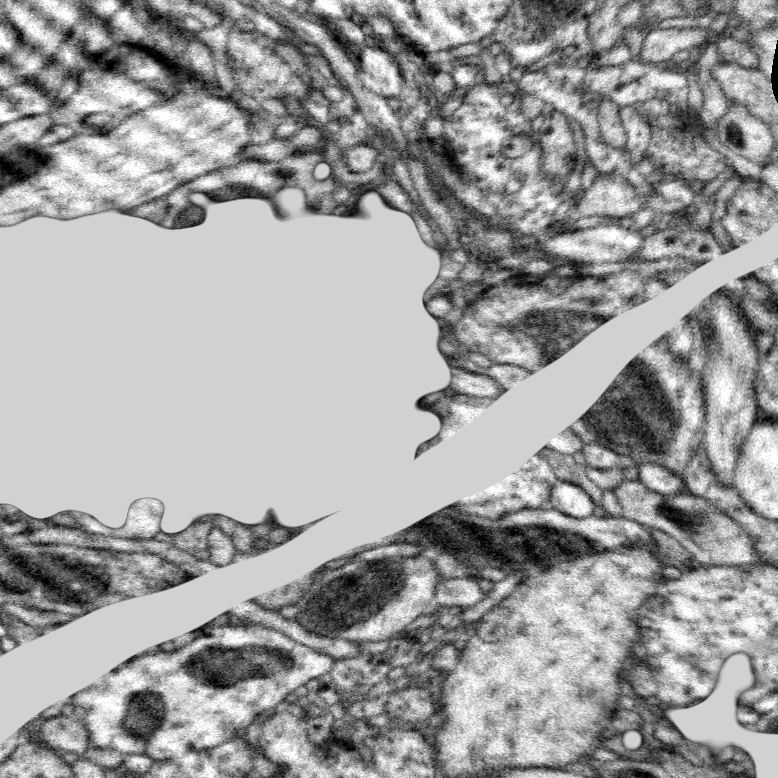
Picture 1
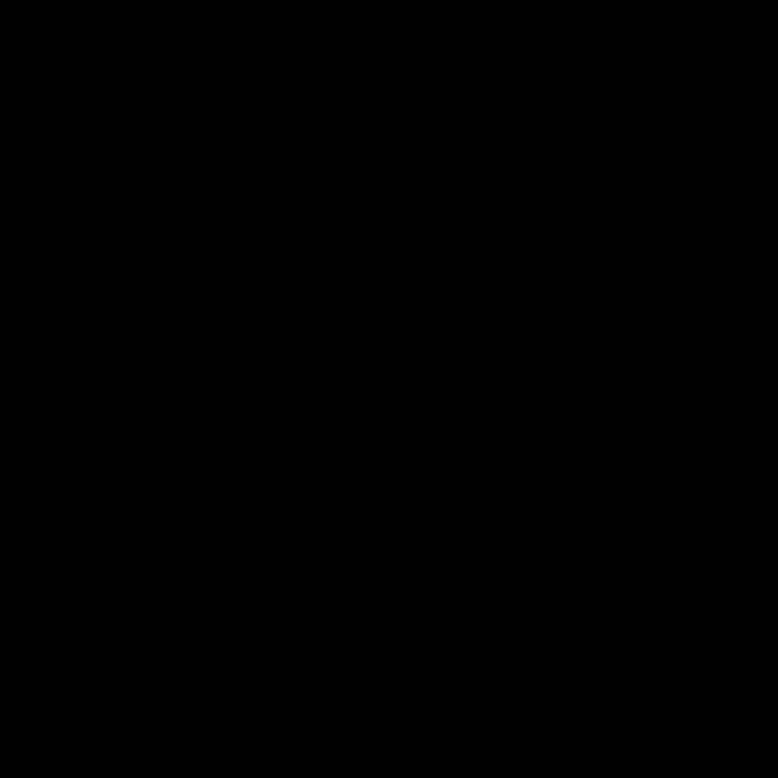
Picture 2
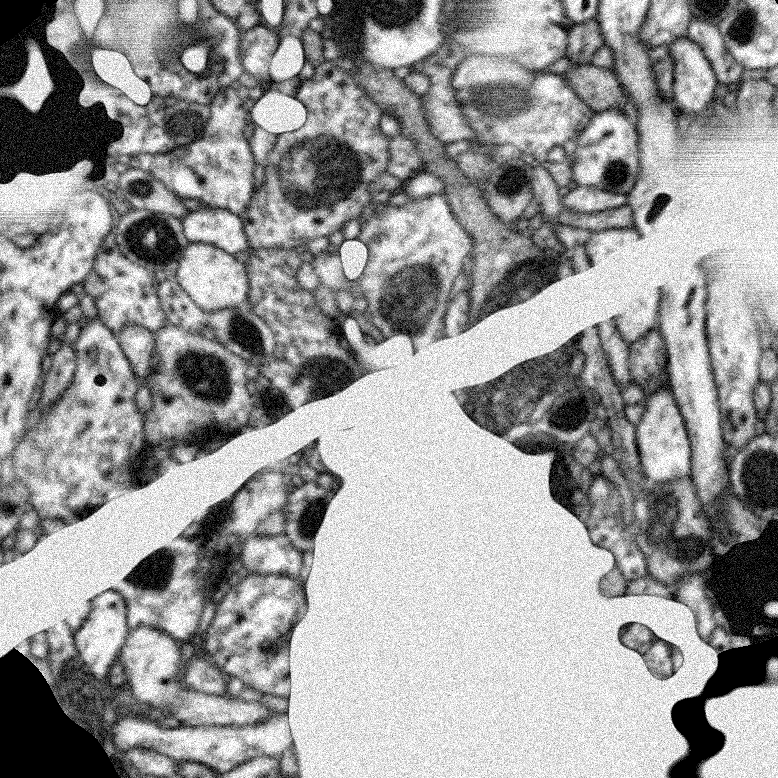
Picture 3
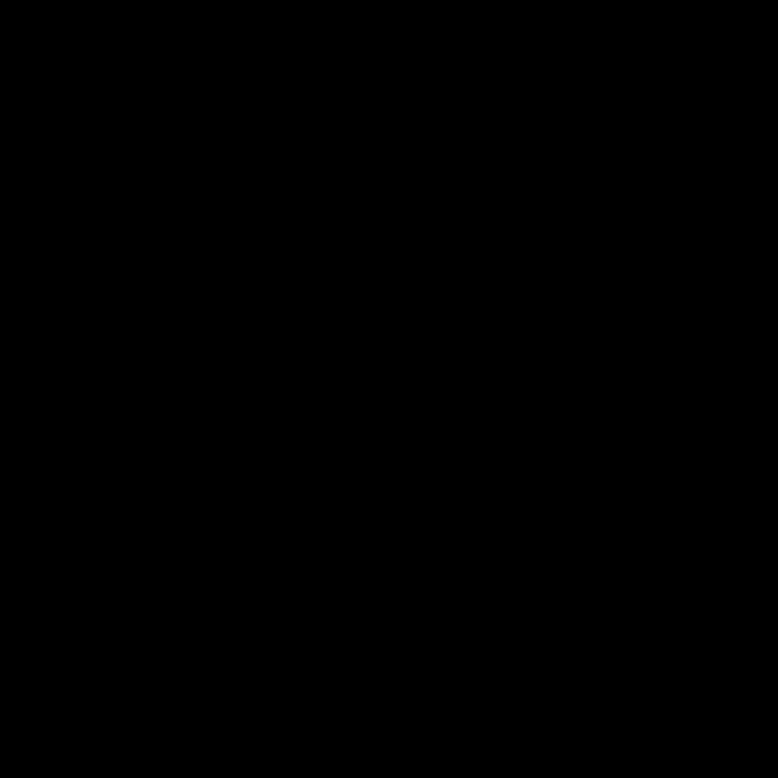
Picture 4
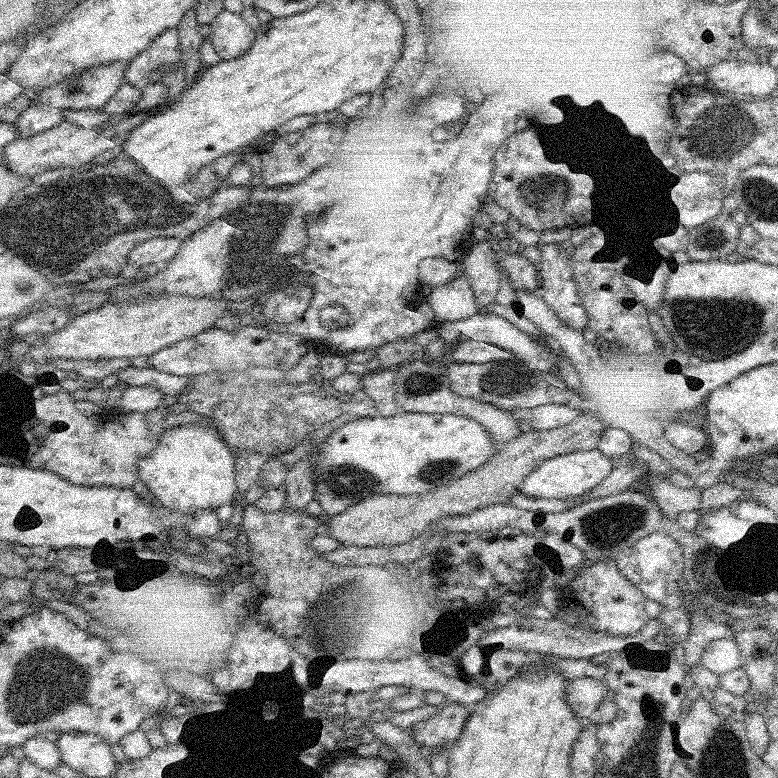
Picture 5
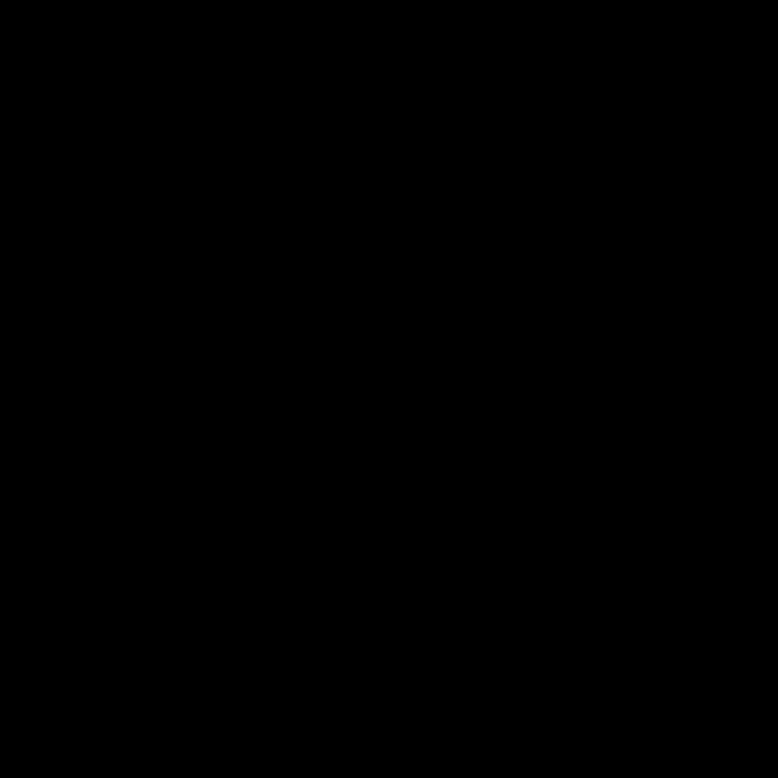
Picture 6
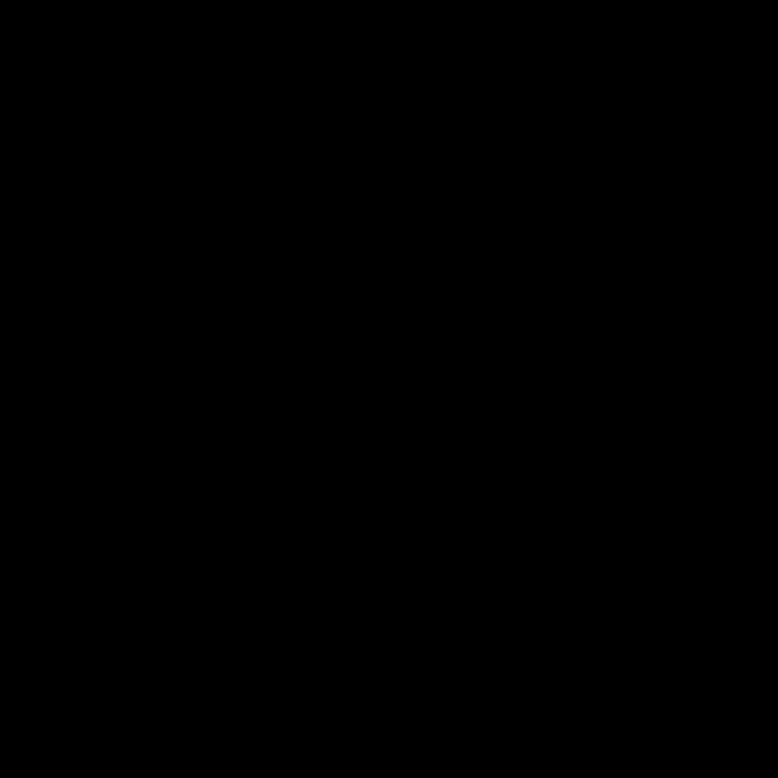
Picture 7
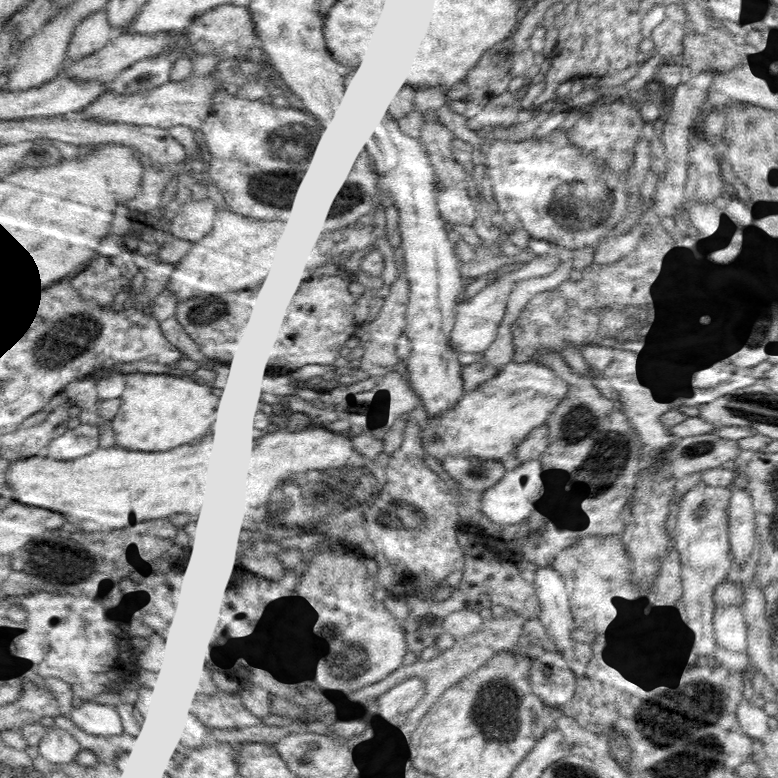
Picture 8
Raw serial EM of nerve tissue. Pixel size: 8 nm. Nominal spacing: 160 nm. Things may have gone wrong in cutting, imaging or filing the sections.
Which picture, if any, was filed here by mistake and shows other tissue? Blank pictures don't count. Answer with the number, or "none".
3

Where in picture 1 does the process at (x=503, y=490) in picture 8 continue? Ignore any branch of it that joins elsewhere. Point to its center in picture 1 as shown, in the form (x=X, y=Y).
(x=566, y=499)

